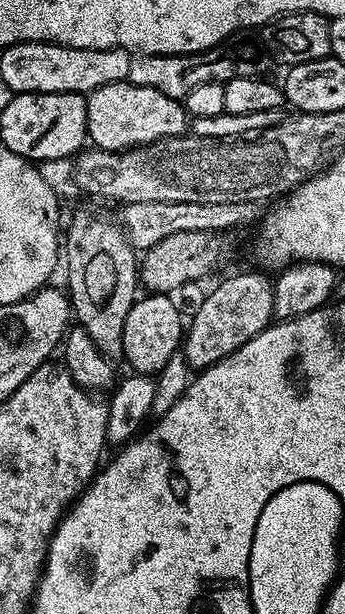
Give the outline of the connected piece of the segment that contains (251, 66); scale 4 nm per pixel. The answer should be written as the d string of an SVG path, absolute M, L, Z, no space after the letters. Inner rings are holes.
M228 42L223 46L210 48L206 52L195 52L189 56L159 56L149 52L133 55L127 83L153 88L170 98L183 101L184 96L190 94L190 90L194 90L197 86L202 86L202 82L224 84L234 78L263 77L267 73L264 71L270 66L273 67L274 61L263 43L232 43L236 42Z

